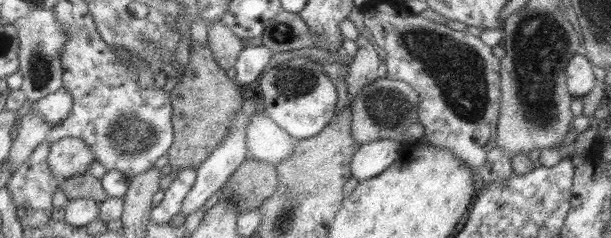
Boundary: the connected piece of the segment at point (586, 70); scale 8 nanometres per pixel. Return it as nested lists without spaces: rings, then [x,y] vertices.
[[[578,52],[570,57],[565,70],[565,83],[567,91],[572,96],[583,97],[594,86],[594,72],[592,72],[591,62],[584,55]]]

